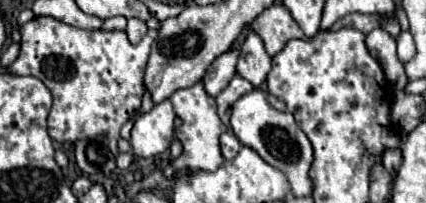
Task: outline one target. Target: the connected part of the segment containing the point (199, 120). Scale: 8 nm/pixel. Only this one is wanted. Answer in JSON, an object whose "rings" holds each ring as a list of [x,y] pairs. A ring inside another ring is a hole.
{"rings":[[[197,82],[191,88],[177,90],[169,100],[173,104],[175,114],[183,120],[183,124],[179,128],[175,128],[175,138],[179,138],[183,142],[183,154],[173,162],[175,170],[185,168],[185,164],[189,164],[189,168],[193,168],[193,170],[201,168],[205,172],[213,172],[213,168],[219,168],[223,164],[219,136],[221,136],[221,132],[227,130],[227,126],[217,116],[215,100],[209,100],[209,96],[205,96],[205,88],[201,88],[201,82]]]}

